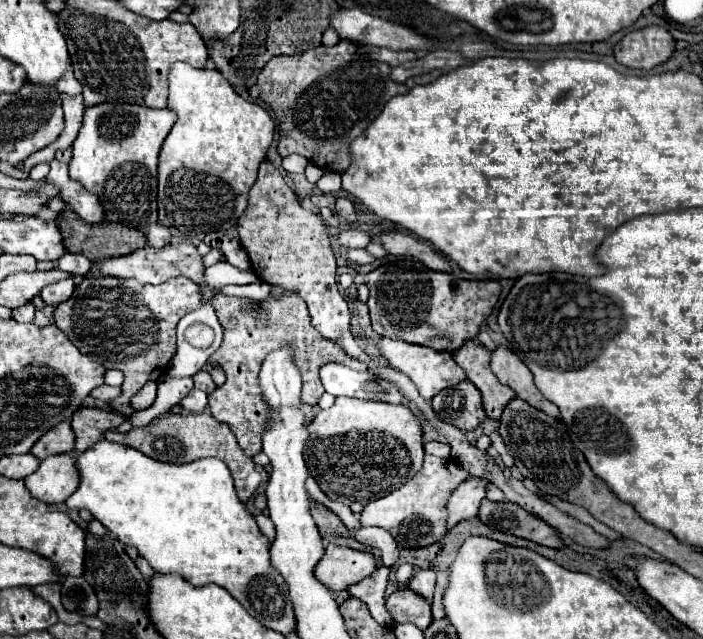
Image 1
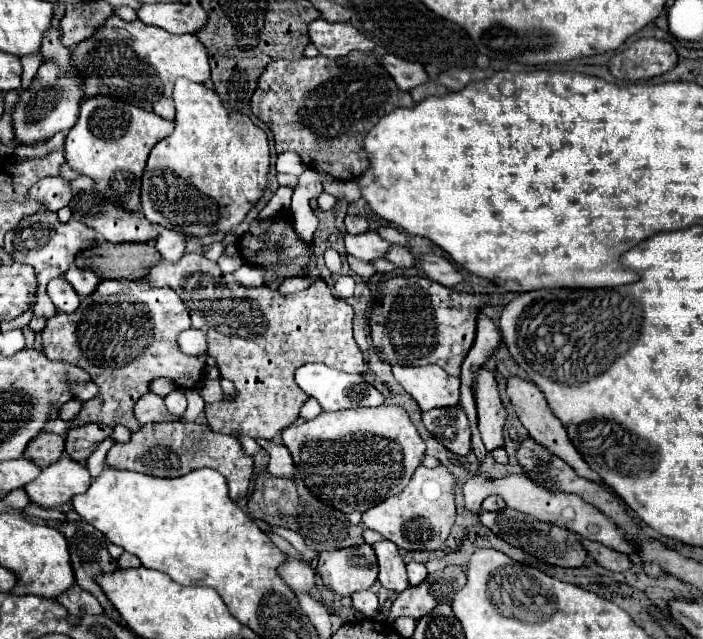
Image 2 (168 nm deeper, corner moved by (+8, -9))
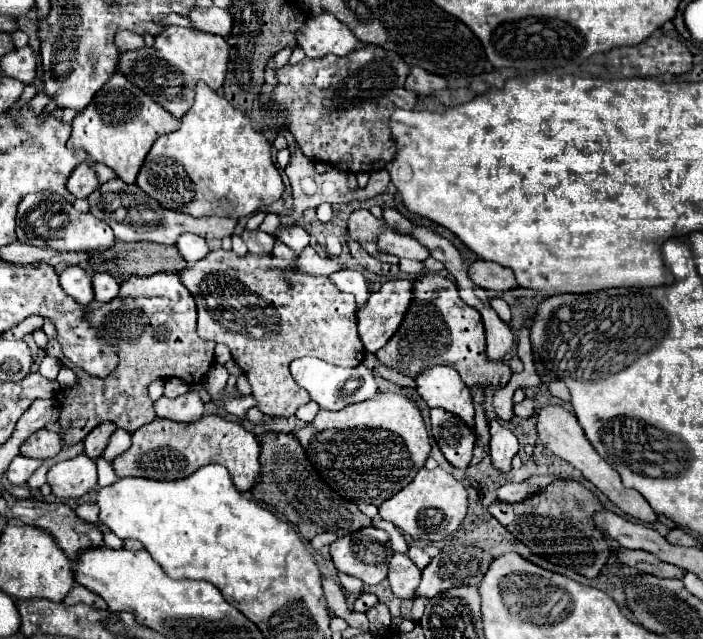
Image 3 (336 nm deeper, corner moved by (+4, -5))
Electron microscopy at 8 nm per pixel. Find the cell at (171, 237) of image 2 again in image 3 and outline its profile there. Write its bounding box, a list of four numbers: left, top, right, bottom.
[176,234,210,264]

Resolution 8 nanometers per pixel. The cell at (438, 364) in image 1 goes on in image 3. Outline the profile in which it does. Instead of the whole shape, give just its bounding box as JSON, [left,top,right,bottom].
[416,366,474,426]

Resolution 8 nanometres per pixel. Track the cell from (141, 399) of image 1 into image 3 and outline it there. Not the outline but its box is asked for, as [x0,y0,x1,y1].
[154,390,204,422]

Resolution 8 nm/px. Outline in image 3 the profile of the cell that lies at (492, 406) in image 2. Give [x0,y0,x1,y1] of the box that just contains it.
[490,420,518,472]

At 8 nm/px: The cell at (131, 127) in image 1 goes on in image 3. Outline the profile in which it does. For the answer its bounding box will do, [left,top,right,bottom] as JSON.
[70,74,180,184]

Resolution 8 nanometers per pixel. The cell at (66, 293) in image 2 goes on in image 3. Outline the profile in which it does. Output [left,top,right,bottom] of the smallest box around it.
[60,266,94,306]

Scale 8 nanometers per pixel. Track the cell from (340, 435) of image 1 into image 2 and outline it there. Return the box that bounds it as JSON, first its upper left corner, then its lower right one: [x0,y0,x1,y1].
[282,406,426,512]

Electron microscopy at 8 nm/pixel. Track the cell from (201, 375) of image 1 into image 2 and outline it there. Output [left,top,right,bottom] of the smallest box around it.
[40,280,224,432]

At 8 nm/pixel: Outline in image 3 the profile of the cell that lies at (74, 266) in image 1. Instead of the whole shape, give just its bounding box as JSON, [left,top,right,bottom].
[92,272,118,302]

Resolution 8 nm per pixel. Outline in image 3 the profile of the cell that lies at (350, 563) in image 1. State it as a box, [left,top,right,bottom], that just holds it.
[330,526,392,584]

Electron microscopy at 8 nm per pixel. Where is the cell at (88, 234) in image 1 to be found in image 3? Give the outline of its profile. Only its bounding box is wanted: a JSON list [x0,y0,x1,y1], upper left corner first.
[88,242,188,282]

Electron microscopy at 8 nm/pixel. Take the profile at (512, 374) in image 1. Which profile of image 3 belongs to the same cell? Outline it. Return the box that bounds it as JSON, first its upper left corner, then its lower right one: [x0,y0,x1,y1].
[536,404,658,522]

